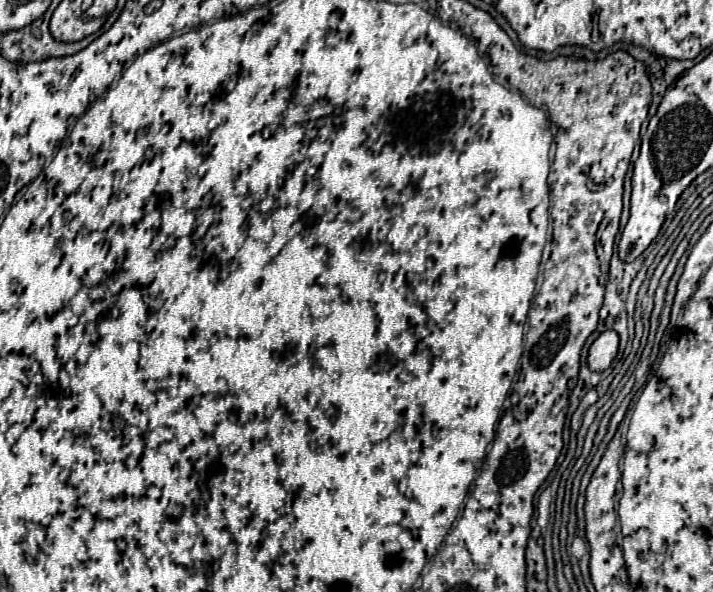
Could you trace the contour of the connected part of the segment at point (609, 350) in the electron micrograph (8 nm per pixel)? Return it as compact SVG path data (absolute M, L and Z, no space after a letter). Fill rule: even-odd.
M602 331L588 349L588 367L592 371L608 369L616 353L618 353L618 333Z

